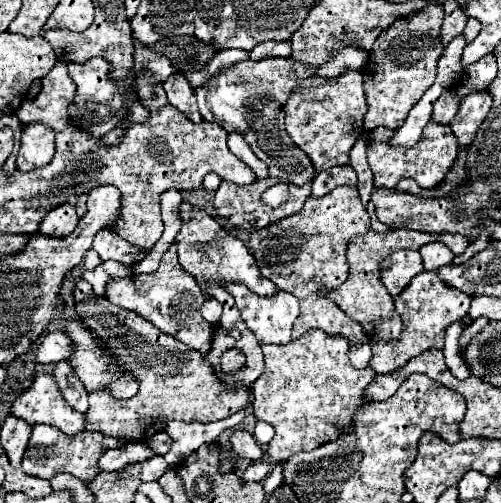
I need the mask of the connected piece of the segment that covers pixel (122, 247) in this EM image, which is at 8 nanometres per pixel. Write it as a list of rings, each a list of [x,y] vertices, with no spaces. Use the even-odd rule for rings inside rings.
[[[108,229],[96,233],[92,249],[100,255],[102,261],[112,259],[112,261],[120,261],[126,265],[132,265],[146,255],[146,251],[142,251],[136,245],[120,239],[120,235],[112,235],[112,231],[108,231]]]

